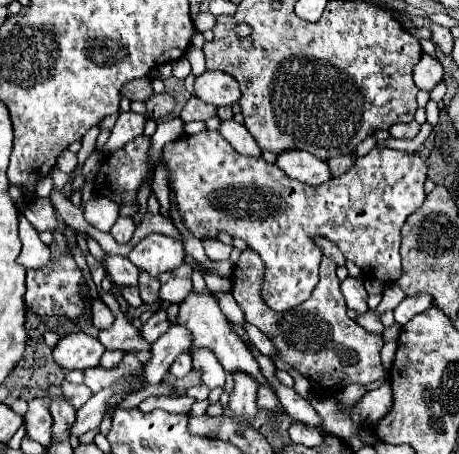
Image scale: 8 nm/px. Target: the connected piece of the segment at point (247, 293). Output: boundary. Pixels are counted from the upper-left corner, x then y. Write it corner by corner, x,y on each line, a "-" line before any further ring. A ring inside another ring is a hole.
250,248
242,252
232,274
232,296
246,314
246,322
262,330
274,342
274,346
278,348
278,358
288,362
304,378
308,378
312,390
318,396
334,396
354,382
368,384
386,376
380,360
384,338
382,334
366,332
356,320
348,318
348,306
340,292
336,268
338,266
332,258
322,256
318,286
314,288
312,296
304,304
300,304
300,308
292,308
292,312
272,312
260,300
264,264

